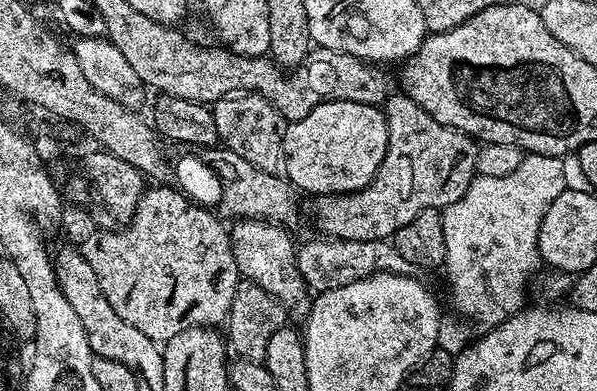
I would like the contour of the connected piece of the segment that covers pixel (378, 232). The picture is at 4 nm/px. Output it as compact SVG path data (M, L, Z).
M406 92L392 93L381 109L387 117L389 144L375 179L352 194L325 194L316 201L319 203L315 206L315 218L328 239L394 239L397 231L405 228L417 212L457 204L477 177L475 165L480 147L476 139L429 116L429 112L418 106Z

